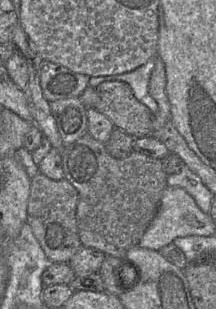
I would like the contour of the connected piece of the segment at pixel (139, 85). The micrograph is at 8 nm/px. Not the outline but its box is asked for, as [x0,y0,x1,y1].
[89,57,158,114]

